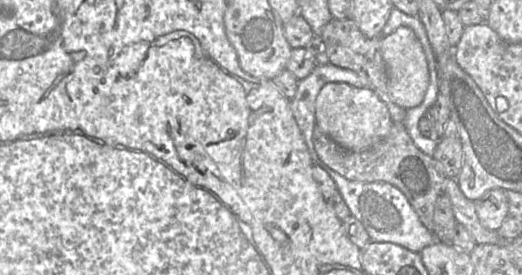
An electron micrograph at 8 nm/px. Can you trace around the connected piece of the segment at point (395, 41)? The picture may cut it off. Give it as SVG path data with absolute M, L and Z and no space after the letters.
M405 26L382 37L381 54L386 66L388 94L391 100L401 108L418 106L425 96L429 85L429 70L422 45L414 31Z

